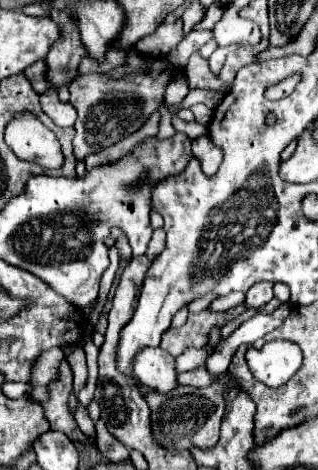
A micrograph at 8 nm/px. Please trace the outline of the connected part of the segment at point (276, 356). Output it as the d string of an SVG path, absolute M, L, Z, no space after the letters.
M270 340L246 352L250 372L268 387L282 386L302 364L300 348L290 340Z

